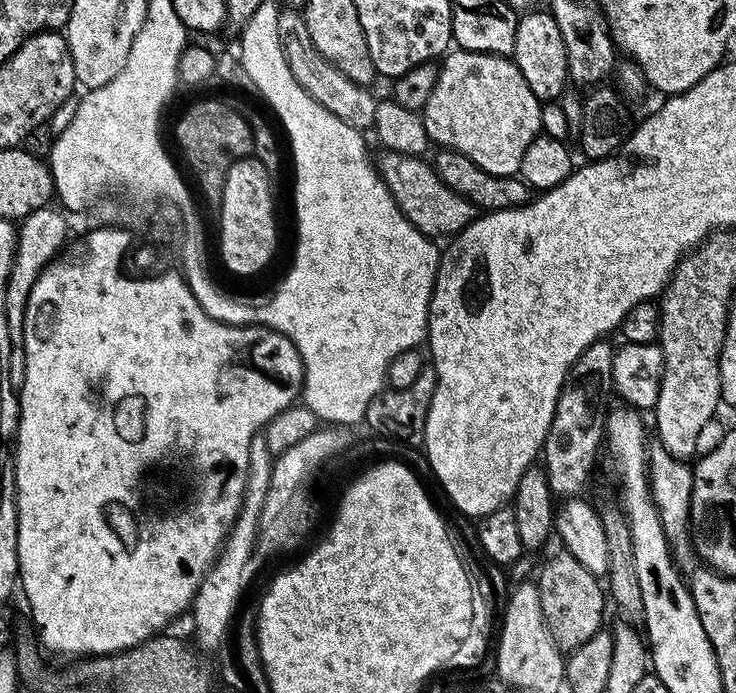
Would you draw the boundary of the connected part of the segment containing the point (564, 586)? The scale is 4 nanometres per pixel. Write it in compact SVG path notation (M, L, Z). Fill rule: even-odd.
M563 550L557 552L557 556L550 557L541 568L539 565L534 583L538 590L538 598L542 602L546 626L560 651L567 654L601 631L606 592L598 577L590 574L590 570L586 570L586 566L578 562L578 558Z

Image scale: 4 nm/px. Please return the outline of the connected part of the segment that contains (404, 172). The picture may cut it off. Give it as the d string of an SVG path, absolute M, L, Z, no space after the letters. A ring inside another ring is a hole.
M387 150L379 153L374 167L384 179L384 184L390 190L394 202L402 210L402 214L411 222L419 232L424 233L429 238L436 236L451 237L457 232L461 232L466 225L475 220L478 215L478 209L462 194L454 194L442 178L438 178L435 167L431 163L427 164L427 159L418 156L407 156Z

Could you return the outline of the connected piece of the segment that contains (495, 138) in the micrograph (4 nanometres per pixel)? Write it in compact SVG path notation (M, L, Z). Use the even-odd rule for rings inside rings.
M452 50L439 65L438 82L422 113L426 134L433 145L466 154L486 174L515 176L526 146L540 131L542 102L526 86L522 70L507 56Z

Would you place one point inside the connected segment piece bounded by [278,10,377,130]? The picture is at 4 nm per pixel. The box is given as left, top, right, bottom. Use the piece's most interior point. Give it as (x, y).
(353, 102)

